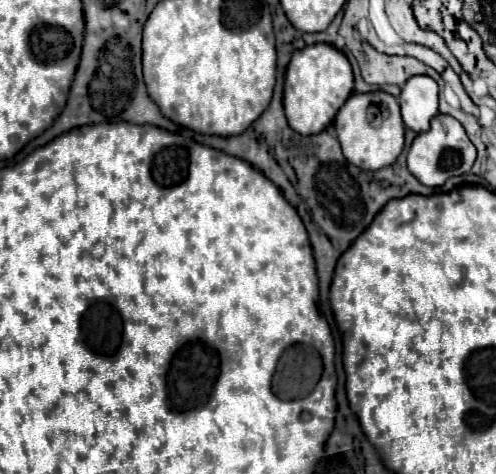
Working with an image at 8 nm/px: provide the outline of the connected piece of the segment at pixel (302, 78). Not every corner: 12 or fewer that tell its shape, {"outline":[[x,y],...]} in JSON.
{"outline":[[331,44],[297,50],[283,106],[301,136],[323,132],[353,92]]}

